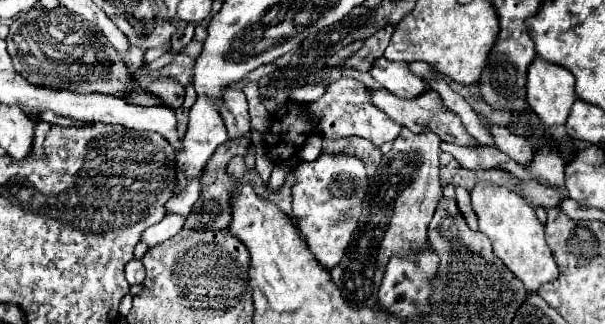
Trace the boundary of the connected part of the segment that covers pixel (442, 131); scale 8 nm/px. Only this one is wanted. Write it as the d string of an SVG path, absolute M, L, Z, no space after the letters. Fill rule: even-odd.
M367 89L367 95L371 99L371 103L375 107L379 107L381 111L385 111L395 123L399 125L407 125L411 131L421 131L423 127L431 127L443 141L451 141L455 145L475 145L475 139L469 139L469 133L465 131L459 115L455 115L453 111L445 109L439 101L439 95L435 91L427 91L423 95L417 95L413 99L403 99L393 95L387 89ZM471 141L471 143L469 143Z

